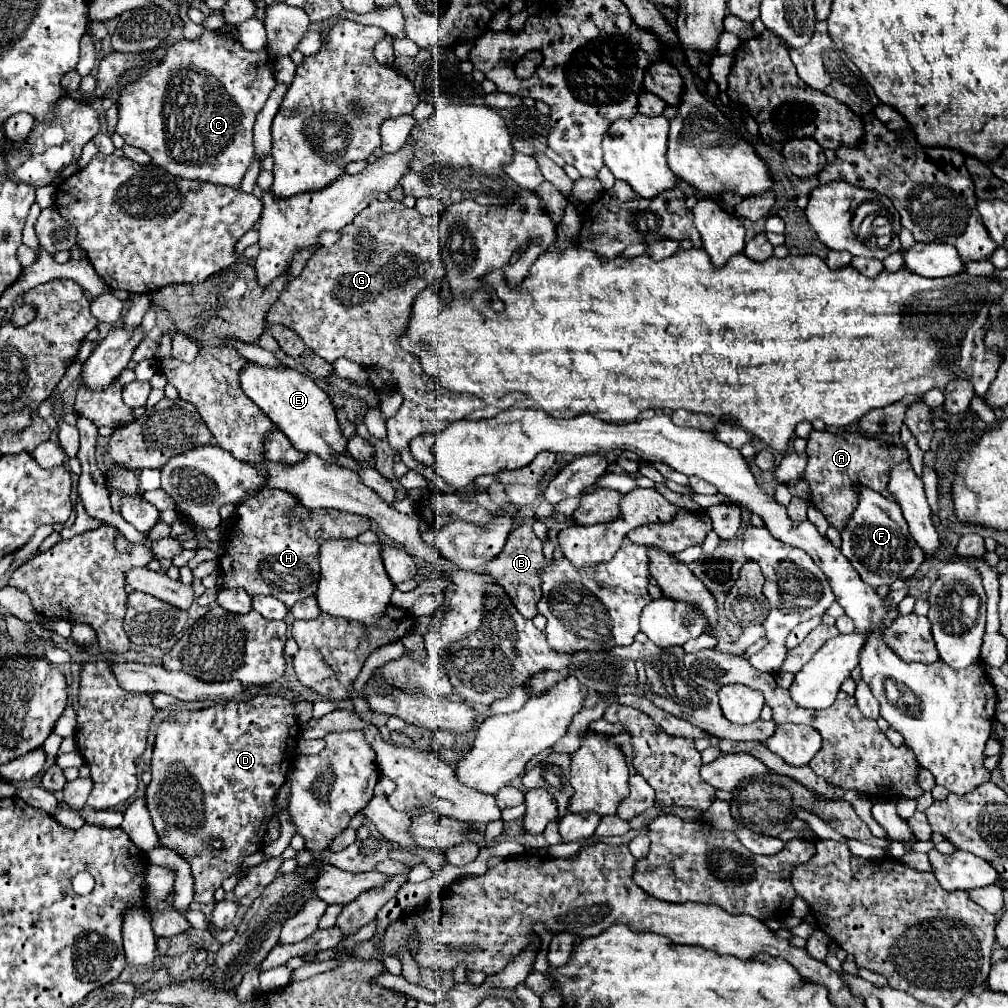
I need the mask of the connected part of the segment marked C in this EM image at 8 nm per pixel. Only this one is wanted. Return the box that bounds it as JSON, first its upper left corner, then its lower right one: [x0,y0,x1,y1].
[116,29,276,187]

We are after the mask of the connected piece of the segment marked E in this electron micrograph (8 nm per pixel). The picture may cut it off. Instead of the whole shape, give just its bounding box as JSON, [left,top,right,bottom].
[238,363,346,463]

